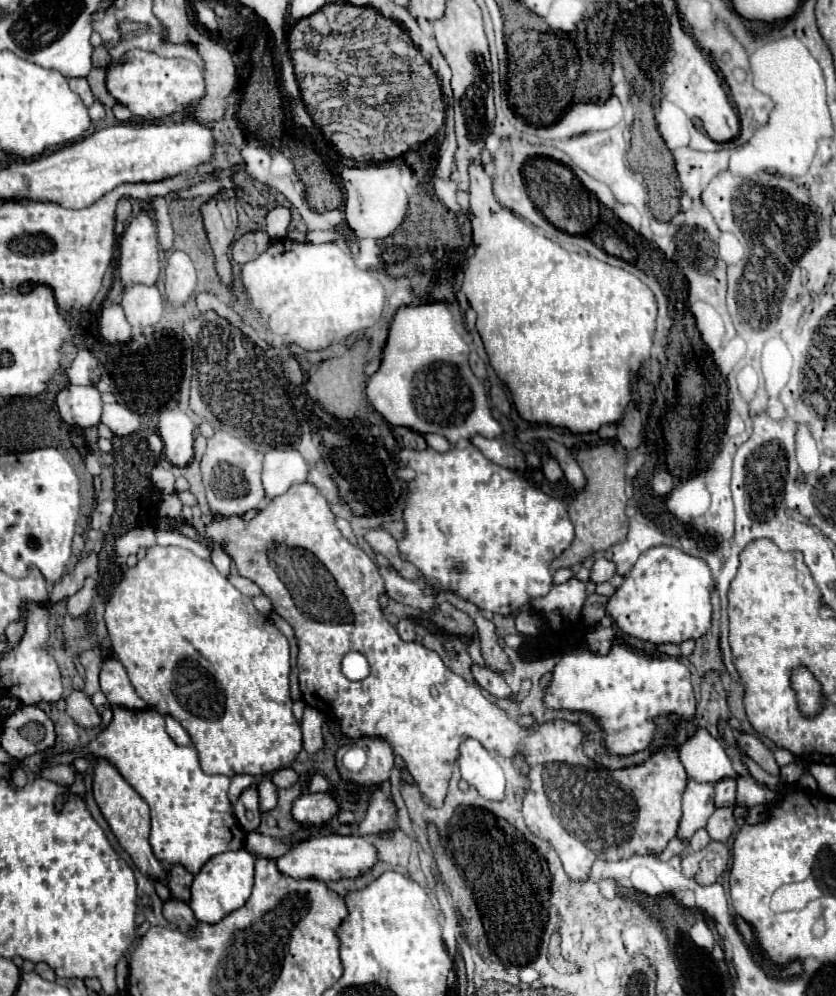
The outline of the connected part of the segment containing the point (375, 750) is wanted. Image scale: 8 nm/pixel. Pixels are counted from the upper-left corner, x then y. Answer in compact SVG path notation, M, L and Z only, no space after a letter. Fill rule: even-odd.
M360 737L356 743L366 749L368 763L358 773L346 771L342 767L342 755L344 755L346 747L340 747L336 751L336 769L338 769L340 777L346 783L356 783L360 787L374 787L374 785L386 783L390 777L390 769L394 765L394 753L392 753L390 743L382 737Z

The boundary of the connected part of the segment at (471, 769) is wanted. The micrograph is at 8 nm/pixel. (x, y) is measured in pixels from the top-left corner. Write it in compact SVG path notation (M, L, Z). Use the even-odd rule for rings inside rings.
M466 739L460 745L460 759L458 759L462 779L476 787L478 793L488 801L502 801L506 779L504 771L500 769L496 755L486 751L478 741Z

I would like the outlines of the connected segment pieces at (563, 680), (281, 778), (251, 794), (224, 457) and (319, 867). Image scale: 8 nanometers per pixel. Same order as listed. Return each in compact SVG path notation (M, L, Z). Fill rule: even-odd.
M617 641L608 655L594 655L586 649L564 655L554 669L554 679L550 687L546 689L546 705L552 709L564 707L572 711L588 711L598 717L602 729L606 731L606 747L614 755L628 755L650 747L652 735L656 733L654 719L668 715L692 719L692 715L696 713L696 698L690 685L690 671L682 661L670 656L649 656Z
M290 767L278 769L278 771L272 775L272 783L274 783L278 789L288 789L288 787L292 787L296 781L298 781L298 775L296 775L296 771L290 769Z
M250 785L248 789L242 791L238 803L234 805L234 813L246 831L258 829L260 807L258 807L258 787L256 785Z
M216 431L208 439L208 447L200 463L204 485L206 485L206 499L210 507L222 515L242 515L248 509L260 507L262 501L266 499L260 481L262 459L264 455L258 449L248 447L228 431Z
M312 835L310 839L294 845L284 857L276 859L278 869L294 879L314 877L318 881L338 881L338 879L354 879L368 873L378 863L378 849L366 839L356 835Z

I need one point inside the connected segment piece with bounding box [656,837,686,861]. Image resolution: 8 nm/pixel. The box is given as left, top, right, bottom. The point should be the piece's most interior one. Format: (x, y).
(675, 847)

